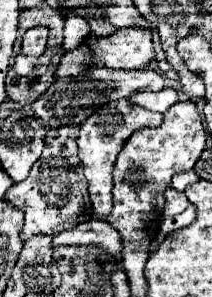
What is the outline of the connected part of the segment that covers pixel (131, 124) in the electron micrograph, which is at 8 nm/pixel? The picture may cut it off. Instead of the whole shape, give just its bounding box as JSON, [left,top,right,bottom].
[77,100,163,220]

